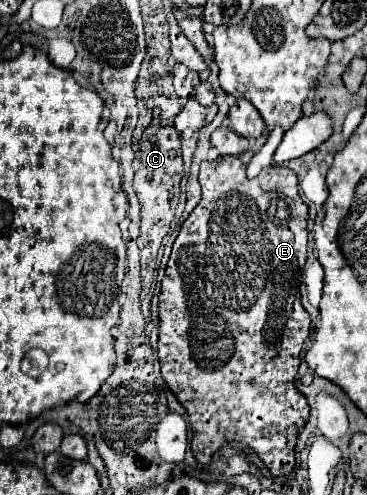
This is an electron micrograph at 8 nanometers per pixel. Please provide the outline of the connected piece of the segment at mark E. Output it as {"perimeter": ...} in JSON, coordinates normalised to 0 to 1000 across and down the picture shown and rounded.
{"perimeter":[[[602,317],[575,329],[553,329],[542,345],[542,370],[553,382],[542,414],[520,426],[520,434],[499,446],[493,467],[471,491],[471,507],[450,543],[444,564],[444,588],[433,596],[433,725],[439,725],[439,758],[455,770],[460,786],[482,798],[493,818],[515,834],[520,867],[526,867],[526,891],[520,911],[537,923],[548,939],[564,939],[580,923],[580,915],[619,891],[651,891],[678,899],[733,943],[744,960],[787,960],[804,943],[804,891],[826,859],[842,842],[842,818],[826,794],[804,782],[804,758],[815,741],[815,713],[826,705],[831,685],[842,681],[842,632],[837,628],[804,628],[793,632],[793,616],[815,592],[820,576],[820,543],[831,535],[837,519],[837,414],[820,406],[809,390],[809,354],[766,333],[733,333],[722,337],[695,362],[673,362],[668,354],[668,329],[651,317]]]}

